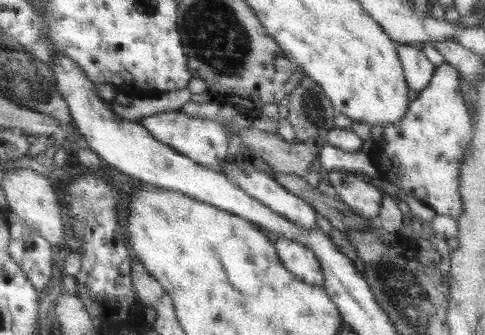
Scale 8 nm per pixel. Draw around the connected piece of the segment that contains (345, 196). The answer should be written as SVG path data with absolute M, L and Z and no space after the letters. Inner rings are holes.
M346 170L329 171L327 179L331 185L330 192L356 215L366 219L378 218L382 202L378 188Z

